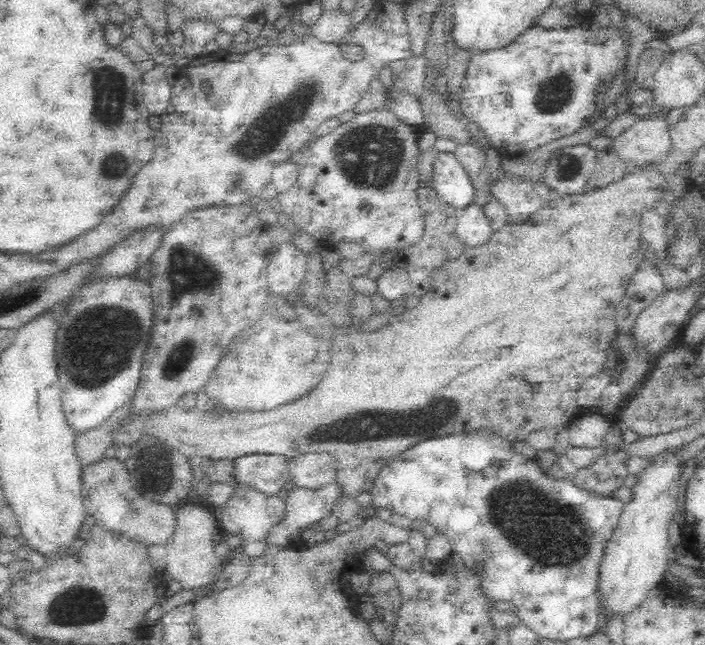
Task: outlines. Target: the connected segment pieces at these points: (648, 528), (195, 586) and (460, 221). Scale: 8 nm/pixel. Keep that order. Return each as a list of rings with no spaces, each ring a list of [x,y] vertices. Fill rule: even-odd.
[[[663,452],[639,477],[638,482],[632,488],[633,496],[631,501],[624,505],[623,512],[618,526],[615,528],[612,540],[606,545],[604,558],[600,562],[600,572],[598,572],[598,588],[596,588],[596,612],[598,612],[598,623],[604,628],[608,620],[614,616],[630,615],[636,607],[639,607],[648,593],[657,585],[662,585],[664,570],[668,566],[668,524],[672,518],[672,512],[676,508],[676,494],[678,494],[679,479],[679,459],[677,453]]]
[[[197,501],[186,502],[182,510],[178,510],[178,526],[176,534],[170,539],[168,544],[168,558],[164,570],[170,572],[174,580],[180,582],[184,590],[200,590],[212,582],[212,572],[219,560],[214,553],[217,534],[216,530],[216,512],[206,508]]]
[[[476,202],[460,210],[461,215],[456,219],[456,235],[462,246],[480,246],[496,232],[482,210]]]

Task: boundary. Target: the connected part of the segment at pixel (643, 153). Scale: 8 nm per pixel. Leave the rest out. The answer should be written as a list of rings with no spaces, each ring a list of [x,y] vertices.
[[[654,108],[650,114],[636,117],[636,120],[623,128],[617,137],[613,137],[610,147],[624,160],[632,162],[661,162],[666,160],[672,152],[673,140],[671,139],[671,126],[666,119],[667,110]]]

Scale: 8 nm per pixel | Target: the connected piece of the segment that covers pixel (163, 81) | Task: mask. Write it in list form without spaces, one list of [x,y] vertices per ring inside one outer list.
[[[156,64],[153,69],[143,73],[143,100],[152,114],[164,114],[170,106],[172,77],[173,73],[163,64]]]

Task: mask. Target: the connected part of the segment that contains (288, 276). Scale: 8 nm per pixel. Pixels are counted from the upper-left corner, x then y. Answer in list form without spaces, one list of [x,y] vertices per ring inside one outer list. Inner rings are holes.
[[[280,244],[268,264],[270,290],[276,294],[290,294],[302,280],[306,272],[306,254],[294,244]]]

